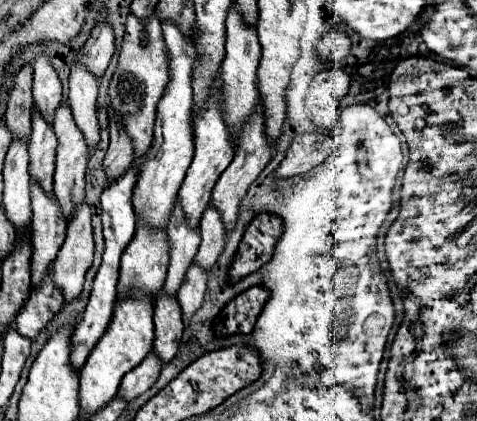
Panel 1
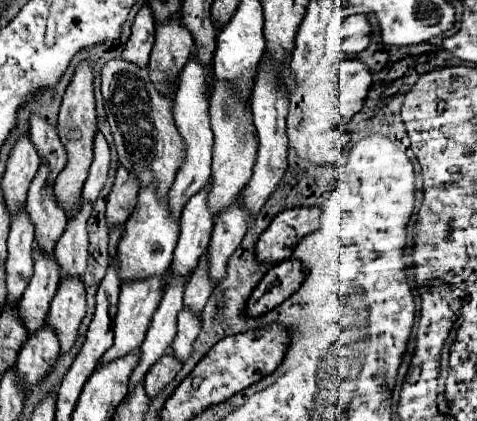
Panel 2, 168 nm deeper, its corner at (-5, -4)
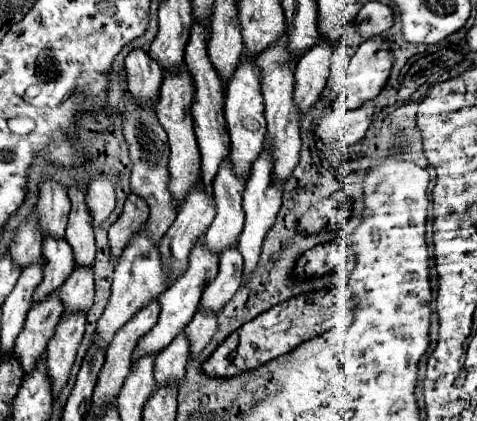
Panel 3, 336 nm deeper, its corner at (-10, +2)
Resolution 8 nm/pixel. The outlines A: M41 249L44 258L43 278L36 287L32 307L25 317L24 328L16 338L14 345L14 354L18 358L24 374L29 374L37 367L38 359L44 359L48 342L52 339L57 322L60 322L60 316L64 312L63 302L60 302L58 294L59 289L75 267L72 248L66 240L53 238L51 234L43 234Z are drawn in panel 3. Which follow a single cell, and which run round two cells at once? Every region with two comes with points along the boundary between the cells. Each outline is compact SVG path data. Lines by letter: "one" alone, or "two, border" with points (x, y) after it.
A: two, border (57, 293), (53, 292), (47, 297), (33, 302)

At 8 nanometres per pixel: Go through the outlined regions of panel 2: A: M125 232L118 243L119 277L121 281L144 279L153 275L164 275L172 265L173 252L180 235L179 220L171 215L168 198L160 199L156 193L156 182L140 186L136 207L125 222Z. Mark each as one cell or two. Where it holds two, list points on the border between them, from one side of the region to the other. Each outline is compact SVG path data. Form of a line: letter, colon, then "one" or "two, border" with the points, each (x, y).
A: one

